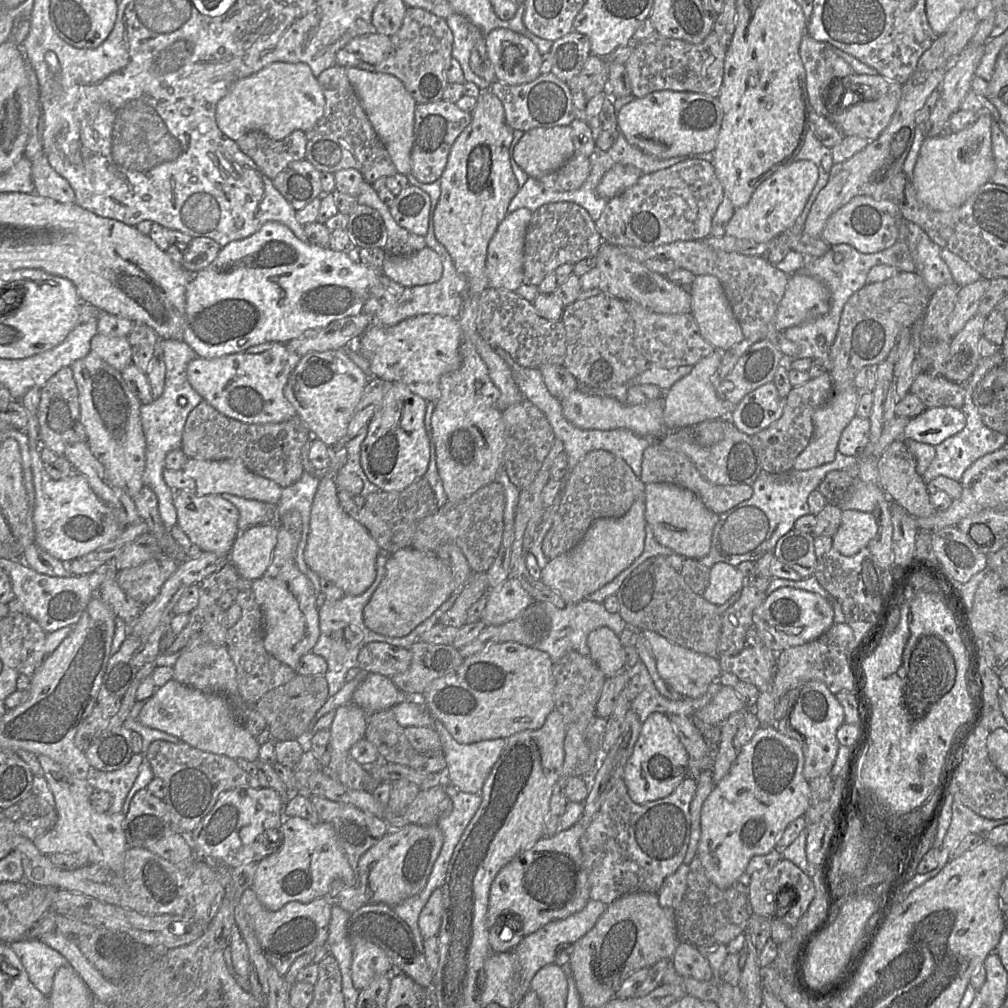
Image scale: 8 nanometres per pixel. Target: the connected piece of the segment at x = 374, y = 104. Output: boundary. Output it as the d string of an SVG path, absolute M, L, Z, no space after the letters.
M347 67L346 75L377 136L388 151L398 173L411 173L414 110L417 105L403 83L393 75Z

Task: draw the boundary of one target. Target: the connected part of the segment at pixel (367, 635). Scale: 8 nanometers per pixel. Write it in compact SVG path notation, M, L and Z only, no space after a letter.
M382 552L378 555L376 578L372 585L361 595L344 595L339 600L329 601L324 599L320 602L318 607L320 636L311 652L322 656L327 662L327 671L324 674L324 677L328 682L329 697L335 695L344 686L346 683L347 672L351 668L359 667L357 658L359 651L363 646L370 642L384 642L400 648L410 649L415 642L420 641L420 636L424 632L430 630L433 626L439 623L440 618L453 606L458 595L461 593L461 591L456 588L454 593L452 593L452 595L439 606L428 619L404 637L388 637L371 631L364 624L363 610L385 576L385 564L389 556L390 554L387 552Z

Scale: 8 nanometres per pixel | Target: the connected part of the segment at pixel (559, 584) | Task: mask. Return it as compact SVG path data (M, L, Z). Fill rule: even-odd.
M641 498L637 499L622 517L596 519L573 549L549 560L541 570L540 580L557 592L566 604L584 600L611 582L642 554L646 524L645 503Z

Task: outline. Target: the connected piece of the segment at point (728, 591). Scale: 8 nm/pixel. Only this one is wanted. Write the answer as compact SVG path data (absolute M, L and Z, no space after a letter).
M716 563L710 568L710 582L702 597L717 606L727 602L744 587L744 576L728 563Z

